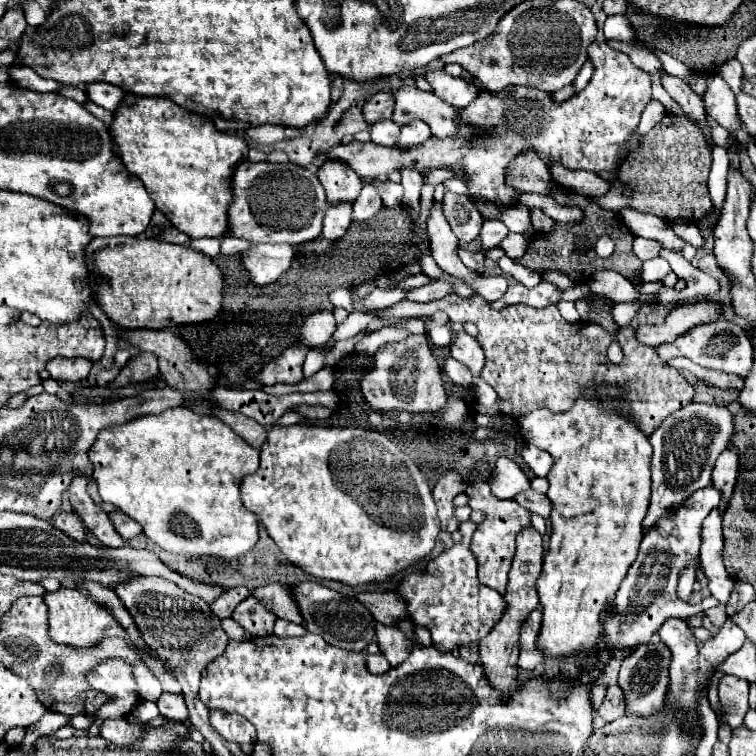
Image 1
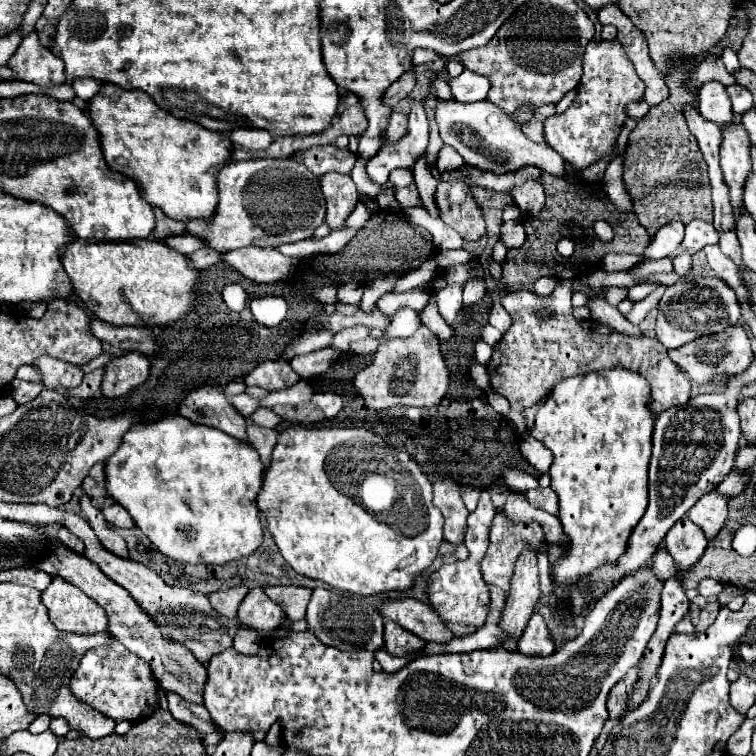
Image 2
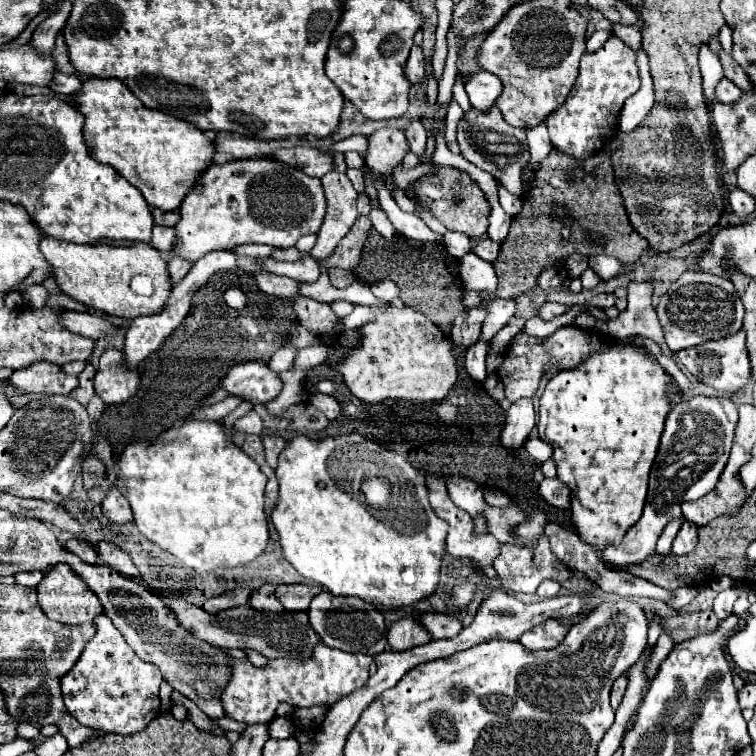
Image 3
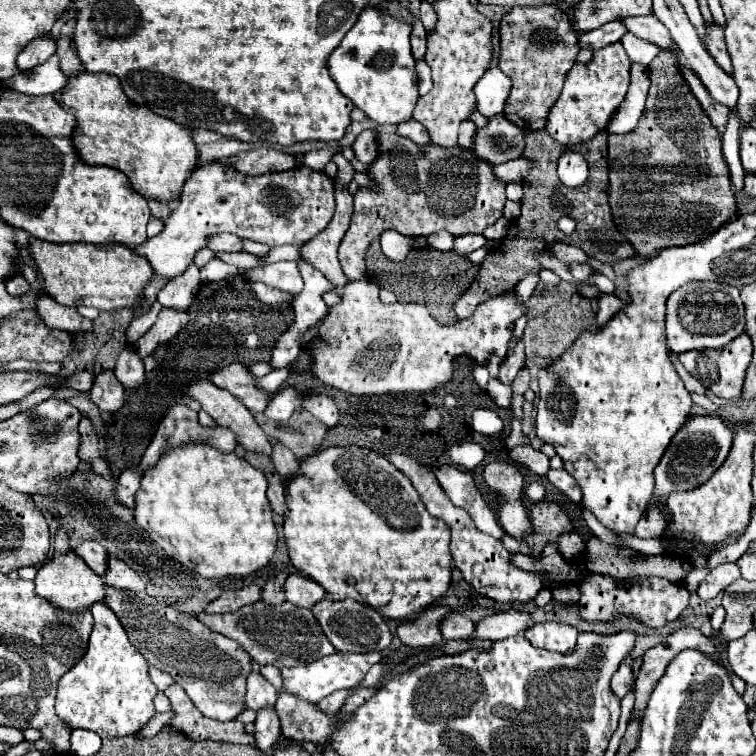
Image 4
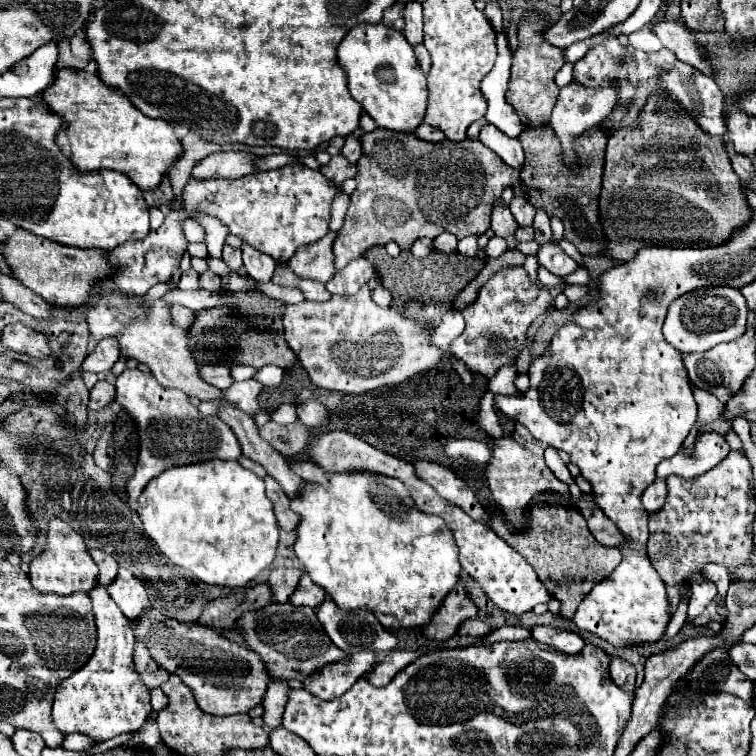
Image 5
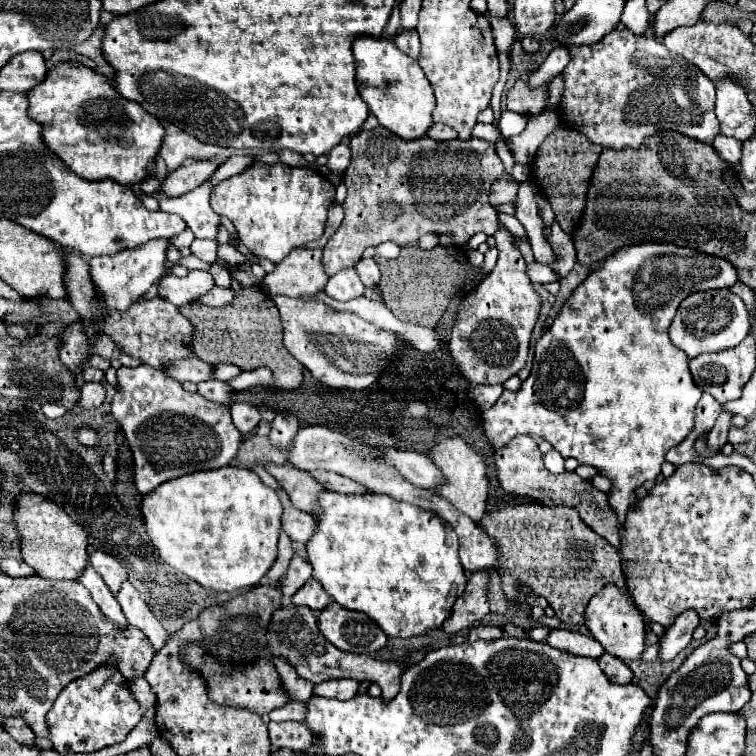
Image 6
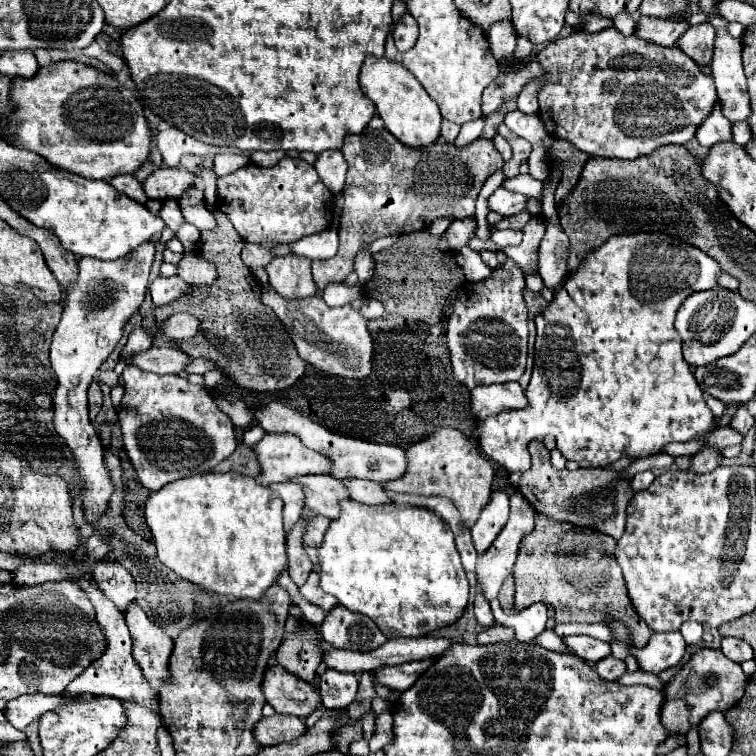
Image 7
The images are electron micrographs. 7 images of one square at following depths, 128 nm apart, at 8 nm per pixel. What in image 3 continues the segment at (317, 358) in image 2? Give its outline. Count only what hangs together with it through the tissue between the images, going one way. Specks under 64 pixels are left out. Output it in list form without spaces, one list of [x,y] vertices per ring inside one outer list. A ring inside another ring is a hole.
[[[282,372],[280,380],[284,384],[280,396],[276,396],[276,400],[266,404],[266,410],[270,412],[270,416],[274,418],[282,418],[284,412],[294,406],[294,404],[301,402],[302,394],[302,380],[306,378],[306,372]]]

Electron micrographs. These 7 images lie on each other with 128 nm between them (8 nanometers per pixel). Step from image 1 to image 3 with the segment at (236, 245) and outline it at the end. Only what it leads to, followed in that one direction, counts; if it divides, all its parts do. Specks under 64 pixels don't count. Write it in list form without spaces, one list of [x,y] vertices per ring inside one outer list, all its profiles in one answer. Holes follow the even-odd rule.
[[[174,256],[168,264],[170,264],[170,266],[168,266],[168,270],[170,270],[170,280],[172,280],[172,286],[174,286],[174,284],[178,284],[178,282],[180,282],[180,280],[188,274],[188,270],[192,268],[192,262],[182,260],[182,258],[178,258],[178,256]]]

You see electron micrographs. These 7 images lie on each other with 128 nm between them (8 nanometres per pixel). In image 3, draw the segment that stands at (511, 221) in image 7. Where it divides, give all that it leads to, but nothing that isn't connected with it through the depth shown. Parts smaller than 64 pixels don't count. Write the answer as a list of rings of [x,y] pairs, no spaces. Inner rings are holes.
[[[434,164],[434,168],[434,174],[422,176],[408,186],[412,190],[412,200],[416,202],[416,208],[420,204],[426,206],[448,230],[464,232],[470,238],[482,238],[488,230],[488,216],[492,210],[482,188],[466,172],[458,168],[438,164]],[[358,216],[352,230],[340,240],[334,254],[320,264],[322,270],[326,270],[326,264],[328,264],[328,268],[342,268],[342,270],[354,272],[360,262],[360,252],[364,248],[364,242],[370,230],[372,230],[372,220],[368,220],[368,216]]]

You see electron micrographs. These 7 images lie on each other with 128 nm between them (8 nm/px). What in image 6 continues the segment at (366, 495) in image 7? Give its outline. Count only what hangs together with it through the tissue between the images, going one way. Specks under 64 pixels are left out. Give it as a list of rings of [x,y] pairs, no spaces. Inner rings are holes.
[[[328,472],[328,480],[322,478],[320,474],[314,474],[318,476],[318,480],[328,488],[328,490],[334,490],[334,492],[340,492],[340,494],[364,494],[368,492],[368,488],[364,488],[362,484],[346,478],[346,476],[340,476],[336,472]]]

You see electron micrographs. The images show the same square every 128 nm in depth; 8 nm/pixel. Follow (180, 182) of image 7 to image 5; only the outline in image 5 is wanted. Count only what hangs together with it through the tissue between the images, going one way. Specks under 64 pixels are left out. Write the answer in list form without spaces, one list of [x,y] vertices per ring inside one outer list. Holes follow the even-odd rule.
[[[216,152],[206,156],[196,170],[190,172],[190,178],[240,178],[246,174],[258,172],[254,160],[246,152]]]

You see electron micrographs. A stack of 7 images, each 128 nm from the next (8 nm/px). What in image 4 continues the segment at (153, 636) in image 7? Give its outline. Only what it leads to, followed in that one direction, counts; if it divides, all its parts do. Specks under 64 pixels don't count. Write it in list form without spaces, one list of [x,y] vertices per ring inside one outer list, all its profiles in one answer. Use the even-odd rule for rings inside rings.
[[[110,556],[108,560],[108,572],[104,576],[106,586],[112,588],[120,588],[124,592],[140,592],[146,588],[144,580],[138,576],[138,572],[134,572],[126,562]]]

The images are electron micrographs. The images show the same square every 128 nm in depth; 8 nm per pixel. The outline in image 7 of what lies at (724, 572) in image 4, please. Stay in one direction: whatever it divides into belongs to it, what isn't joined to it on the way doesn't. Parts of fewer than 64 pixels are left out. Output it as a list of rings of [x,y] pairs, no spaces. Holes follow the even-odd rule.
[[[680,632],[652,634],[644,648],[632,646],[632,656],[638,662],[638,670],[660,674],[672,666],[678,666],[686,652],[686,642]]]

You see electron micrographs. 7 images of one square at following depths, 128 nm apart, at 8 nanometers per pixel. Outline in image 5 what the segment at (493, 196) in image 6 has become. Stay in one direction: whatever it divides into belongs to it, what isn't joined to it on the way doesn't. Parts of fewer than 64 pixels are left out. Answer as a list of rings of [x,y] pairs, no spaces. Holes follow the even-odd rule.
[[[500,198],[496,202],[496,208],[492,210],[492,232],[500,238],[506,240],[508,244],[508,250],[516,250],[518,248],[518,242],[514,238],[514,232],[518,228],[518,222],[514,220],[514,216],[510,214],[510,208],[508,204],[504,204],[504,200]],[[508,266],[496,272],[486,286],[480,288],[478,298],[462,310],[466,320],[464,332],[452,342],[452,352],[458,354],[464,364],[484,378],[492,378],[502,366],[512,364],[526,346],[526,332],[530,324],[544,314],[552,304],[552,296],[546,288],[532,282],[524,266]]]

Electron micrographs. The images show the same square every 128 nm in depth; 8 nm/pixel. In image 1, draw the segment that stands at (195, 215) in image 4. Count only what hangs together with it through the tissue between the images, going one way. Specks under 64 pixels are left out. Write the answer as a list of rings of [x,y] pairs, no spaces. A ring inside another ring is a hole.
[[[242,160],[232,172],[232,204],[228,208],[226,236],[248,242],[274,242],[298,246],[322,234],[322,218],[328,202],[316,174],[298,164]]]

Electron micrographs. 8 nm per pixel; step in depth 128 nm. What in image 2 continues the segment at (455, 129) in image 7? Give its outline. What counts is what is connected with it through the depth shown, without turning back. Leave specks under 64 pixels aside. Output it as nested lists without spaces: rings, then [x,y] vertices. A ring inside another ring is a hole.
[[[426,154],[420,156],[420,160],[416,160],[416,170],[414,170],[414,182],[420,190],[420,198],[424,202],[424,208],[430,212],[430,216],[438,218],[438,208],[434,204],[434,190],[438,186],[438,180],[432,176],[432,172],[428,170],[426,164]]]

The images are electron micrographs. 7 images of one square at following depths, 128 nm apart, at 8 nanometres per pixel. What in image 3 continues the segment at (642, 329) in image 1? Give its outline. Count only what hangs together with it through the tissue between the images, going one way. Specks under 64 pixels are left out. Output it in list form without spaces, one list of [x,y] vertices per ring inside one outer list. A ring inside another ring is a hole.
[[[684,272],[660,298],[656,312],[664,328],[666,344],[672,352],[736,334],[742,328],[744,318],[744,306],[736,296],[734,284],[728,278],[706,272]]]

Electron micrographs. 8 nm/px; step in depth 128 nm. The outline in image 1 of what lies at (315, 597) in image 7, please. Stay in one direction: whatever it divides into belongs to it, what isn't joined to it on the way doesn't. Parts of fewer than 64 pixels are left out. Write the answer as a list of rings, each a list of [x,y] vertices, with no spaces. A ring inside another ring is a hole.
[[[266,584],[252,592],[268,610],[272,610],[278,618],[300,624],[302,616],[296,600],[292,598],[292,588],[288,584]]]

